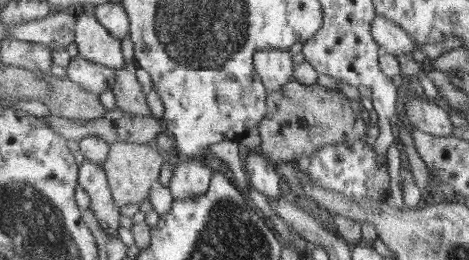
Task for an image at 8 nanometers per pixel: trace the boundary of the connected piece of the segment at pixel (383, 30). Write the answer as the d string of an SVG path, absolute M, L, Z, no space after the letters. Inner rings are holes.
M378 17L374 20L372 26L376 42L380 43L382 51L393 56L407 52L418 52L419 45L393 20L386 17Z

